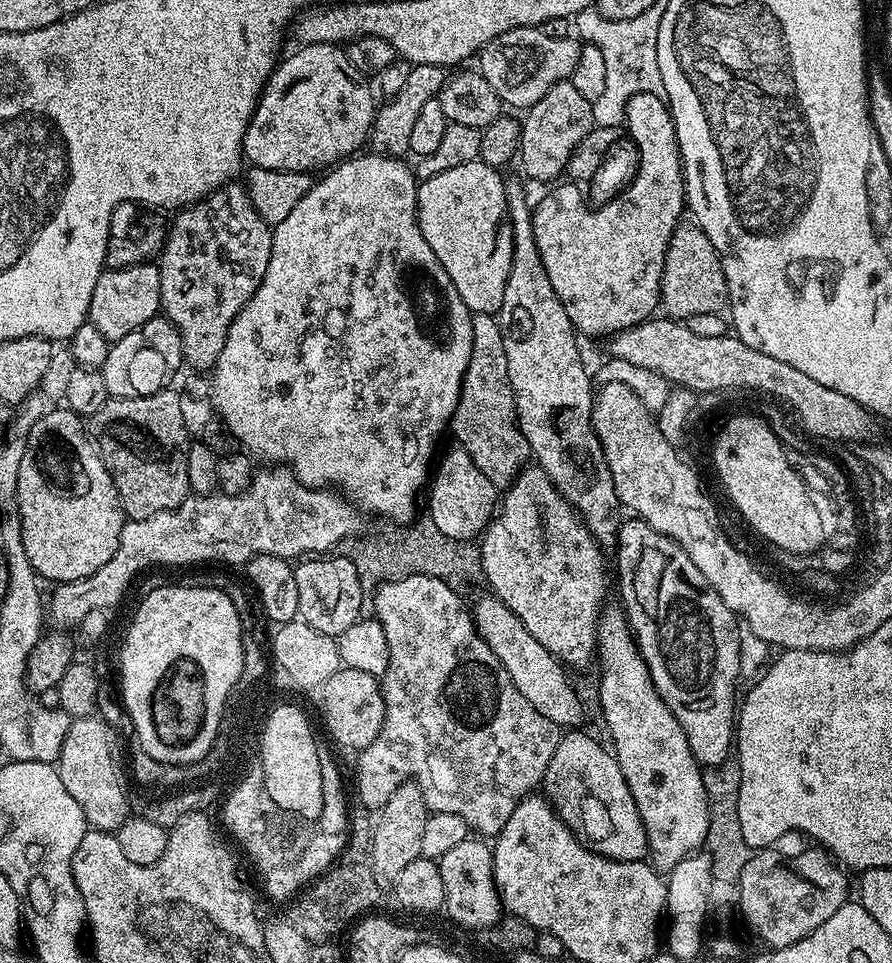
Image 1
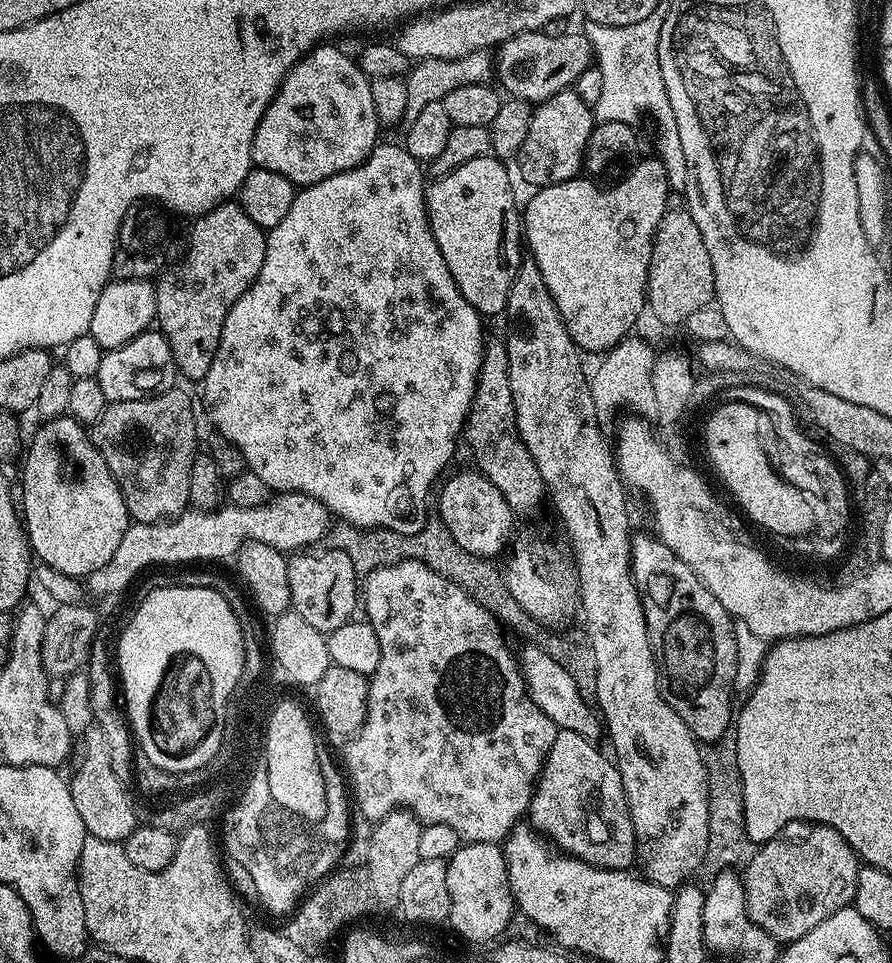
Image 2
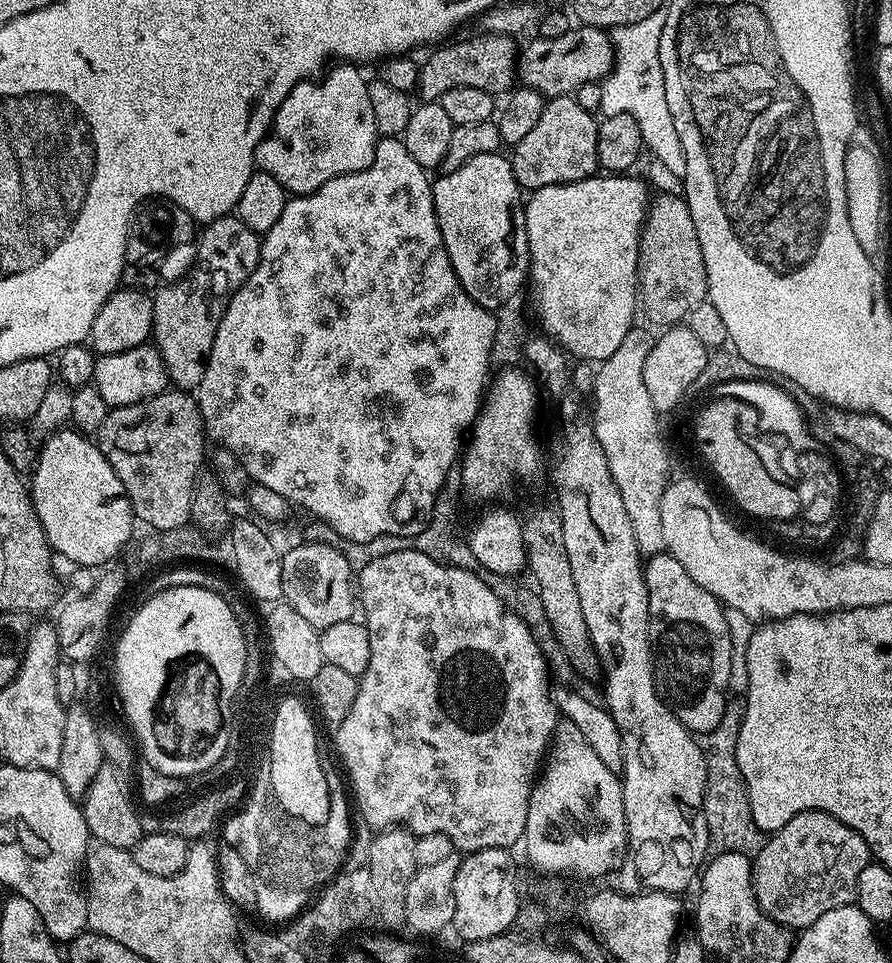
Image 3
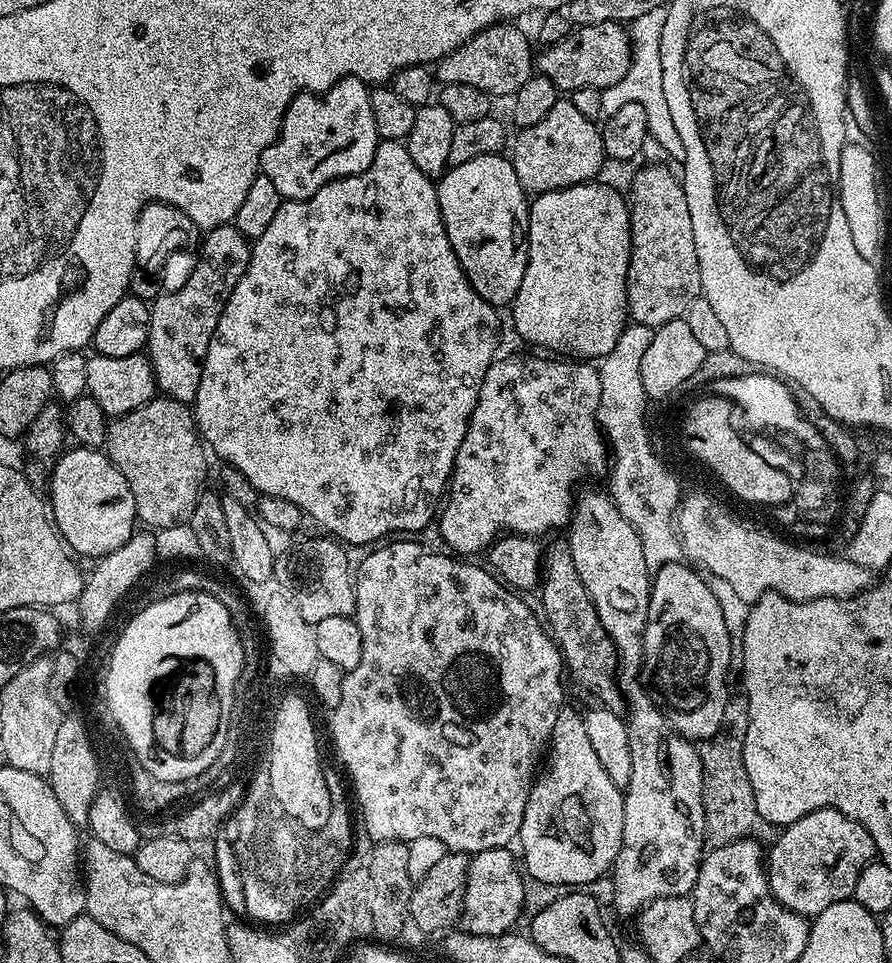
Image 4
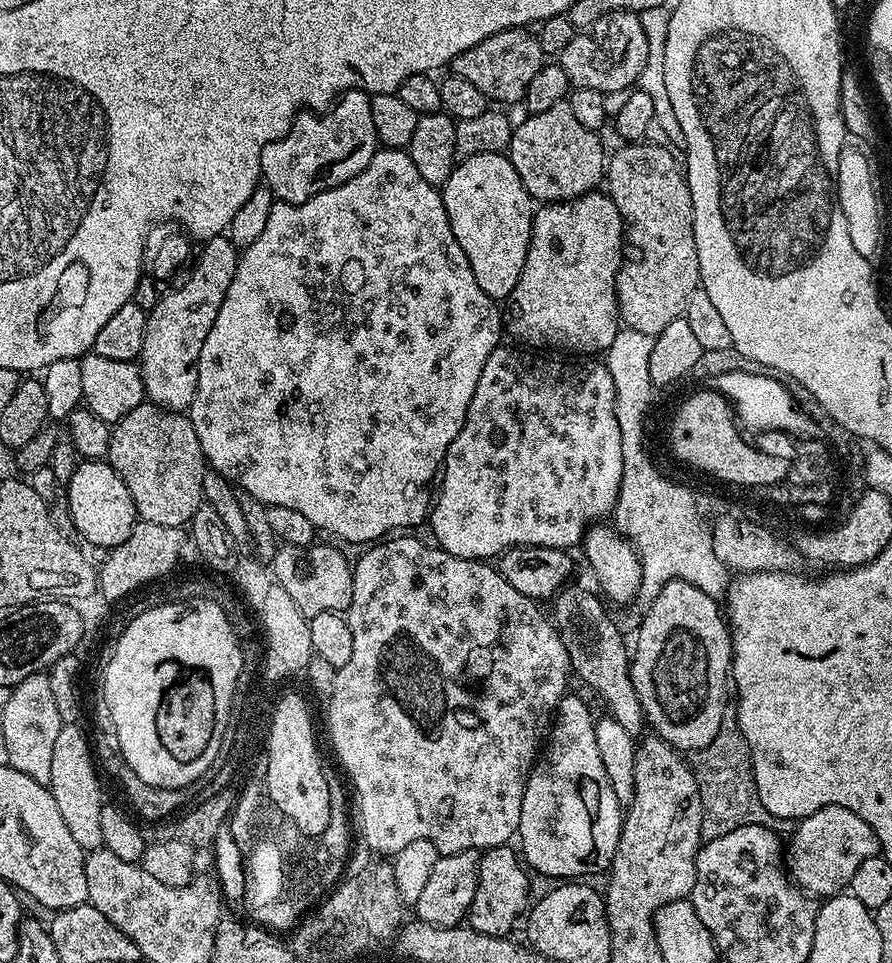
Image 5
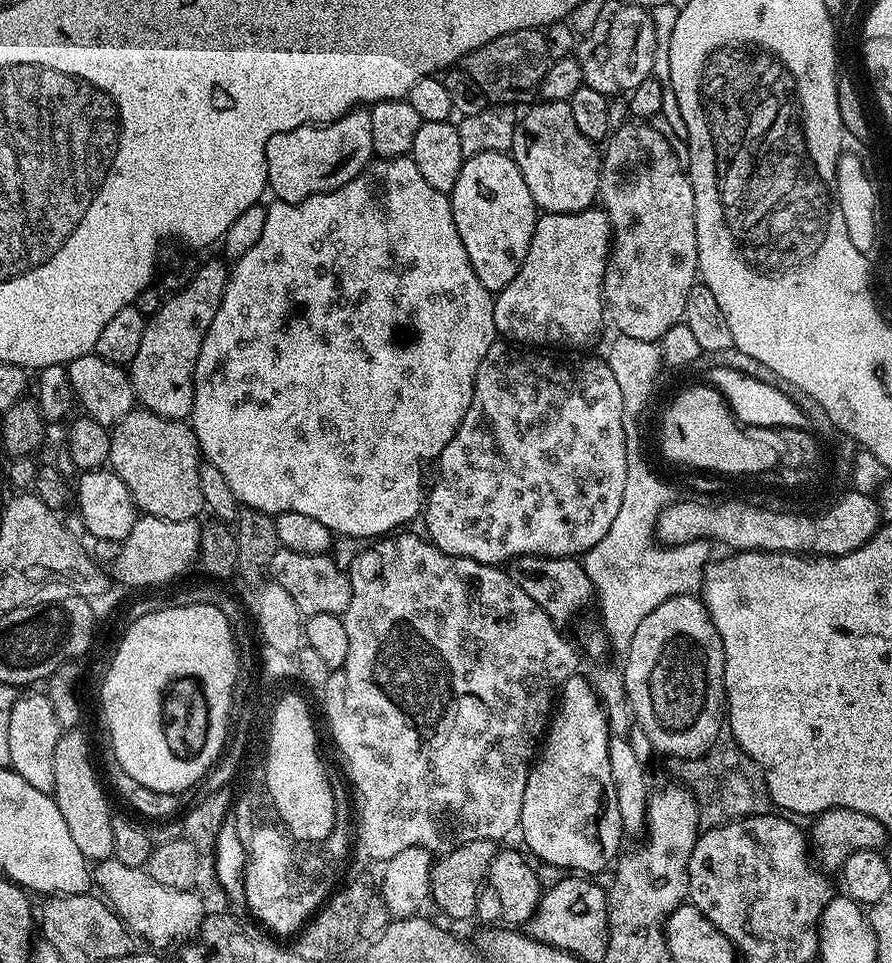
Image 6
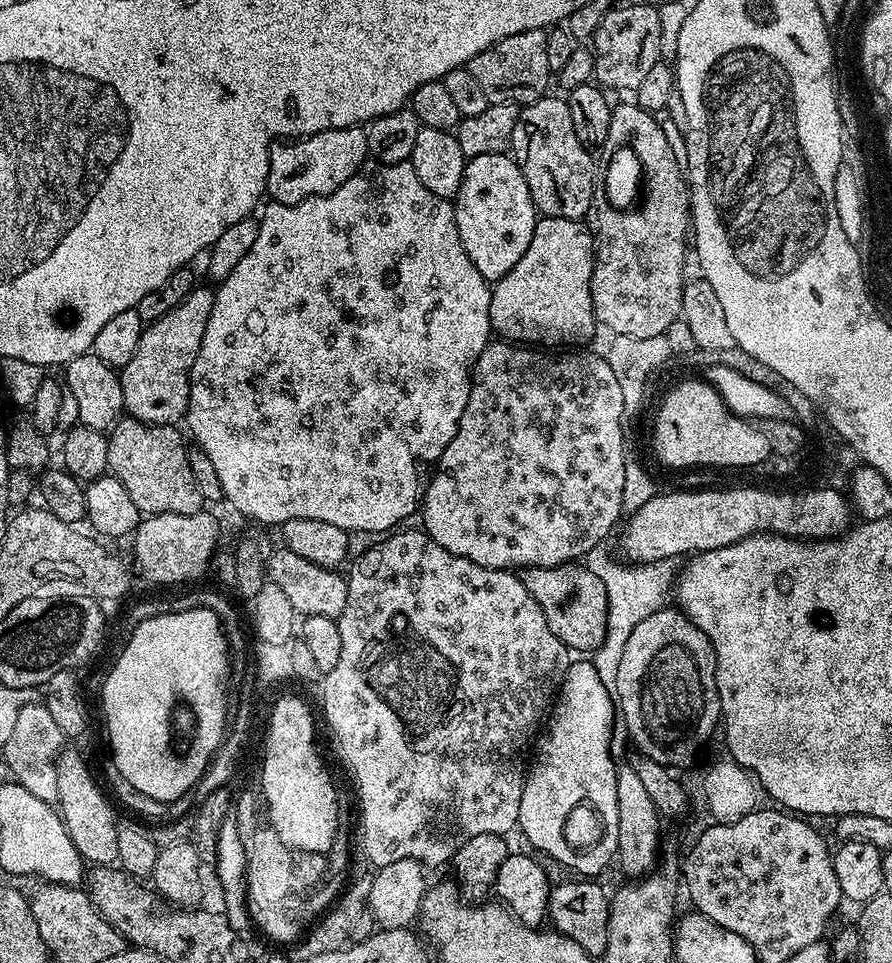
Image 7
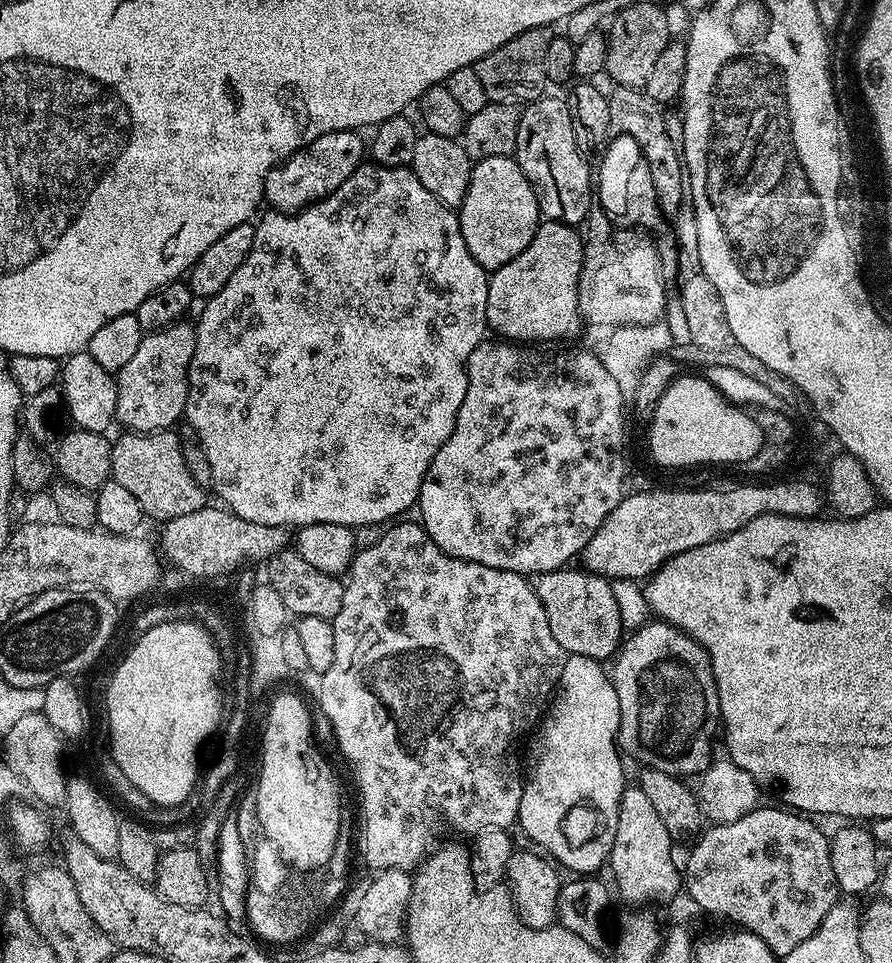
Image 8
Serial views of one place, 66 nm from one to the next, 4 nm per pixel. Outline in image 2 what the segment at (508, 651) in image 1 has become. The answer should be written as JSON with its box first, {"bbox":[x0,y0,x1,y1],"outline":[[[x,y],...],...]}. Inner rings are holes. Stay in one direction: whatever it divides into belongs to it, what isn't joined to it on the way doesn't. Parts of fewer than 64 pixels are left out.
{"bbox":[518,643,602,741],"outline":[[[525,643],[523,647],[524,649],[518,652],[518,663],[524,676],[524,684],[528,687],[528,697],[542,710],[542,714],[546,714],[546,718],[556,723],[557,729],[574,730],[574,734],[582,734],[582,738],[599,741],[599,736],[602,736],[601,717],[595,707],[583,700],[574,679],[545,651],[536,648],[532,643]]]}

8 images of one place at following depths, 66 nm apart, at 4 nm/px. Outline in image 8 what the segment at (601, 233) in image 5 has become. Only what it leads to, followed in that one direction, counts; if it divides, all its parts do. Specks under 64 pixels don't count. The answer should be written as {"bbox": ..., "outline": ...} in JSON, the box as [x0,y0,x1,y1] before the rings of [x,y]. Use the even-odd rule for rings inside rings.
{"bbox":[486,220,583,342],"outline":[[[544,220],[522,254],[489,275],[486,294],[489,329],[508,342],[567,341],[564,339],[574,335],[582,325],[578,310],[578,278],[582,274],[583,261],[581,233],[571,224]]]}

